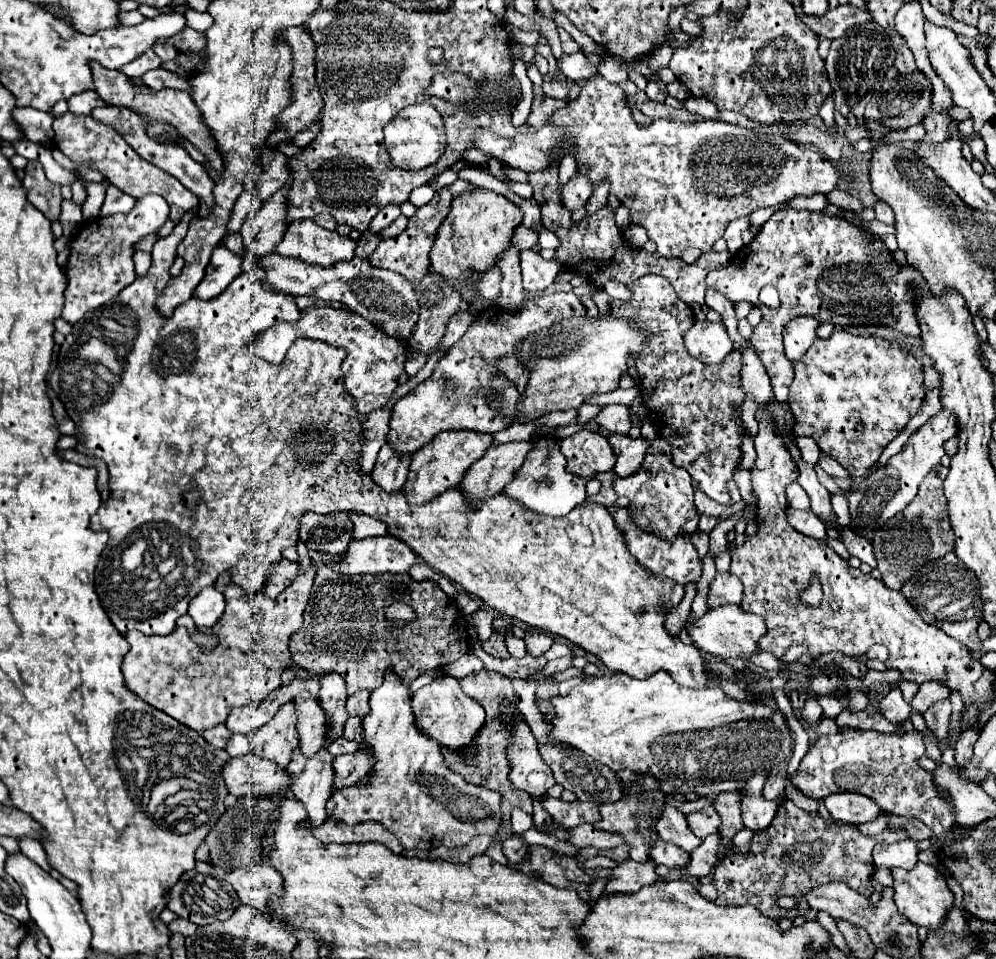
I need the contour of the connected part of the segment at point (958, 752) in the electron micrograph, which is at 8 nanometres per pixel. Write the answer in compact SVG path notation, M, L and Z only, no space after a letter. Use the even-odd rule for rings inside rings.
M968 728L968 730L962 732L960 740L954 746L955 759L958 762L958 766L964 766L964 762L968 762L968 758L972 758L976 738L978 738L978 732L976 730L970 730Z

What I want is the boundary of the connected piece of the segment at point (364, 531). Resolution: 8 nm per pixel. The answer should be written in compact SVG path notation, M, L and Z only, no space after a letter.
M352 514L350 518L352 518L352 522L354 522L354 534L352 534L354 540L360 540L360 538L372 538L372 536L384 536L384 534L388 534L384 522L376 520L376 518L372 518L372 516L366 516L366 514L356 516L356 514Z

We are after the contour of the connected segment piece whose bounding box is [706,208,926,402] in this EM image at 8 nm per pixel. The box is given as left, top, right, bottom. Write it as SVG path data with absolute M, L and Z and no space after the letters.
M778 210L770 216L770 220L760 228L756 238L742 246L732 256L732 262L726 268L714 270L706 278L706 286L710 290L720 290L726 298L732 302L748 300L758 306L758 292L762 286L774 286L780 294L780 308L772 310L768 306L760 306L762 310L762 322L754 328L750 344L754 346L758 358L766 366L766 372L772 382L772 390L776 400L786 402L788 400L788 388L792 384L794 372L788 370L788 358L782 350L782 332L788 322L800 318L800 316L812 316L816 322L828 322L834 326L834 322L864 322L874 326L890 326L900 330L904 336L920 338L920 328L914 316L914 298L908 296L908 282L926 284L916 268L902 268L896 264L896 260L880 260L880 256L892 256L884 242L872 234L868 234L864 228L856 228L850 222L846 222L842 216L824 216L820 212L810 210Z

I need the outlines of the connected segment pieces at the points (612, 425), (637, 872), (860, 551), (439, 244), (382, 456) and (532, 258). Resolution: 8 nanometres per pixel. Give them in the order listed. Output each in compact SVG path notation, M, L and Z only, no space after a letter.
M612 404L600 410L600 414L596 416L598 424L606 426L608 432L620 432L620 434L628 434L632 424L630 424L630 408L624 404Z
M648 858L648 862L636 862L636 860L626 860L620 866L616 866L606 882L604 892L614 894L614 892L624 892L632 894L638 892L646 884L654 884L658 880L656 874L656 862Z
M842 528L840 538L852 556L860 558L862 562L870 564L872 568L877 568L877 561L874 558L874 552L872 552L872 542L868 542L866 538L860 538L858 534L852 534L850 528Z
M474 188L468 190L452 200L448 218L440 224L440 230L436 232L436 242L430 252L430 262L436 272L440 272L446 280L452 282L452 286L458 286L462 290L464 302L474 302L478 296L476 288L470 286L470 274L468 270L474 268L478 272L494 266L498 256L510 246L510 238L514 228L522 222L520 208L510 202L506 196L500 196L486 188Z
M384 442L384 446L378 452L378 460L374 466L374 482L380 484L386 492L394 492L400 490L406 482L408 470L410 470L410 460L412 454L404 454L404 458L400 458L400 454L392 454L392 446L388 446L388 442Z
M534 250L520 252L520 266L522 266L524 288L530 292L548 288L562 268L562 266L558 266L556 260L544 260Z

